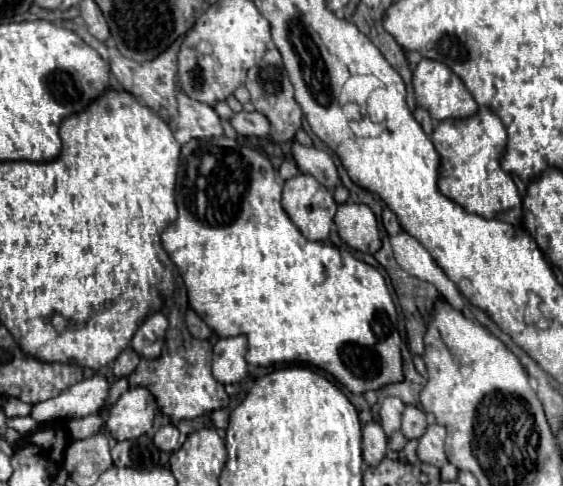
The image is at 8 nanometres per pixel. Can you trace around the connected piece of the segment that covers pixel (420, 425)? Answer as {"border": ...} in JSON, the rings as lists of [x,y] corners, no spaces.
{"border":[[[406,406],[402,416],[402,434],[410,438],[420,438],[426,430],[426,414],[414,406]]]}

